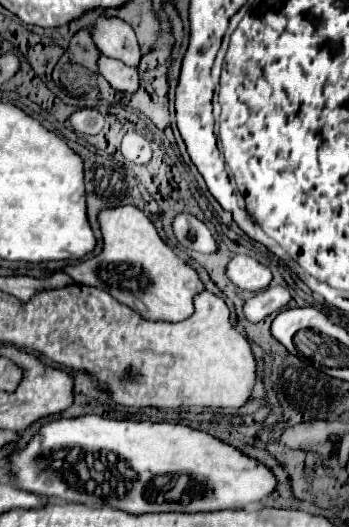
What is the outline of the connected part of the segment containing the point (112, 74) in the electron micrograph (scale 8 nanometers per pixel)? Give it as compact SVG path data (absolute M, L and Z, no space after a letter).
M100 56L98 58L98 72L122 92L134 92L138 88L138 72L132 66L124 66L120 60Z

